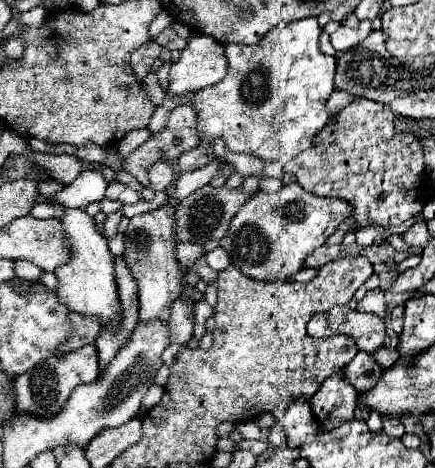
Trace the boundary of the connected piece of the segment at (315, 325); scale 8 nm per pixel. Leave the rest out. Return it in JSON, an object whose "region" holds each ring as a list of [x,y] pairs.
{"region":[[[335,306],[329,312],[315,314],[307,326],[313,338],[327,338],[335,334],[345,334],[355,340],[359,350],[375,352],[385,340],[385,322],[367,312],[351,310],[349,306]]]}

